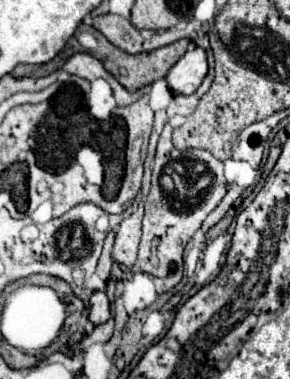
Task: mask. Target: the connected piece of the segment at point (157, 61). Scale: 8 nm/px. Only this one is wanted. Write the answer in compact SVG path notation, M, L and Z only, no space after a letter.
M97 32L97 40L99 40L99 48L97 48L97 58L103 62L103 66L107 68L107 72L111 72L117 82L129 90L129 92L135 92L159 78L165 78L169 68L187 52L187 46L189 46L189 40L177 40L169 46L163 46L163 48L157 48L157 50L151 50L151 52L143 52L143 54L127 54L123 50L119 50L117 46L113 46L103 34Z

